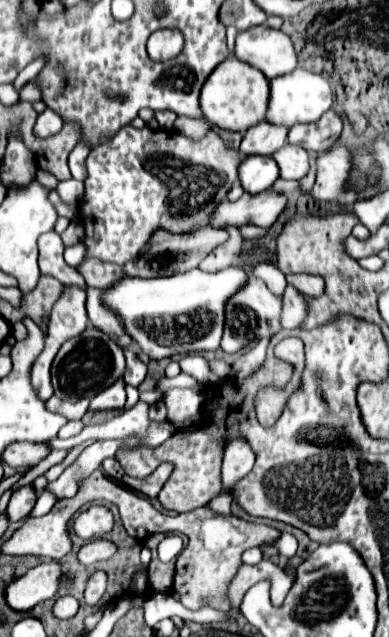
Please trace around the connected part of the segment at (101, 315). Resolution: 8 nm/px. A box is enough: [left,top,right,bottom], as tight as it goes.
[86,288,122,336]

